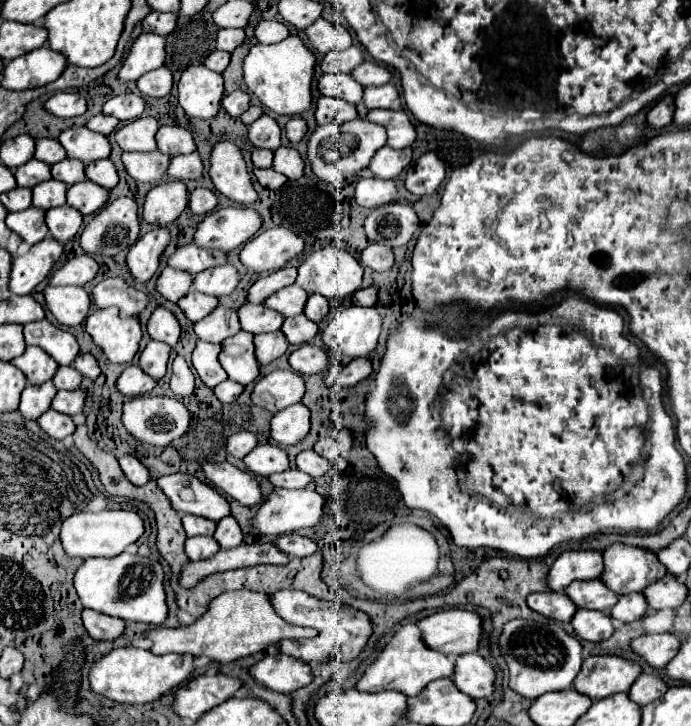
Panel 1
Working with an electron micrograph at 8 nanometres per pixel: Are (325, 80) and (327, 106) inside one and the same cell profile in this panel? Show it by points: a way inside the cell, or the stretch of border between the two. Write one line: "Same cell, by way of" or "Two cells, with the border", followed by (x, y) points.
Two cells, with the border (323, 96), (337, 97), (343, 99), (344, 101), (347, 101), (348, 103), (351, 103), (352, 105), (355, 105)

